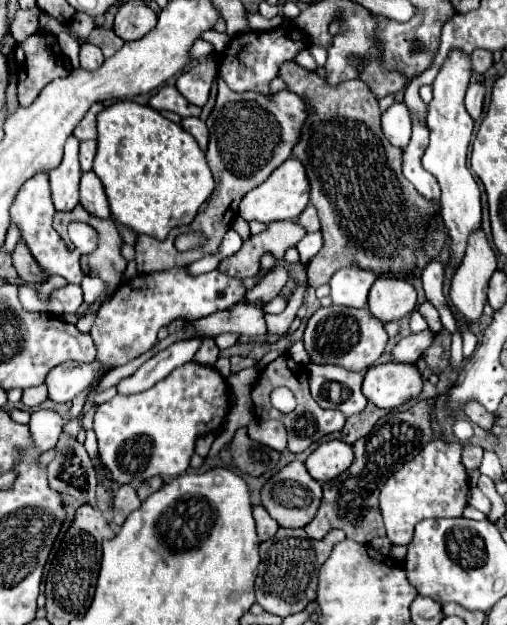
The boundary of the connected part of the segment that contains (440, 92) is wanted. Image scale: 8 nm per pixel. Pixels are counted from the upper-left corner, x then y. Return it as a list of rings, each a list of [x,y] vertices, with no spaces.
[[[449,53],[449,61],[439,69],[433,81],[433,101],[427,111],[427,127],[431,131],[431,143],[423,155],[423,167],[435,175],[441,185],[441,219],[451,237],[449,267],[459,267],[467,237],[481,227],[481,191],[471,171],[467,169],[467,151],[473,135],[473,119],[465,109],[465,89],[473,75],[471,59],[467,53]]]

